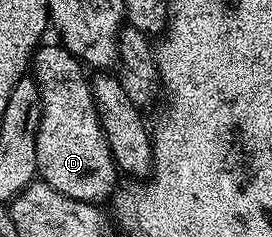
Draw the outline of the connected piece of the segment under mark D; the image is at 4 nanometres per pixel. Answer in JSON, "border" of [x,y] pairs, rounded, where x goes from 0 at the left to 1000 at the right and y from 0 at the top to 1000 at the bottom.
{"border":[[[224,181],[195,186],[143,190],[118,245],[118,321],[140,354],[154,439],[132,570],[136,743],[221,806],[221,823],[250,823],[250,840],[375,857],[386,831],[393,844],[415,819],[441,734],[368,536],[331,380],[335,329],[316,325],[320,295],[287,245]]]}

